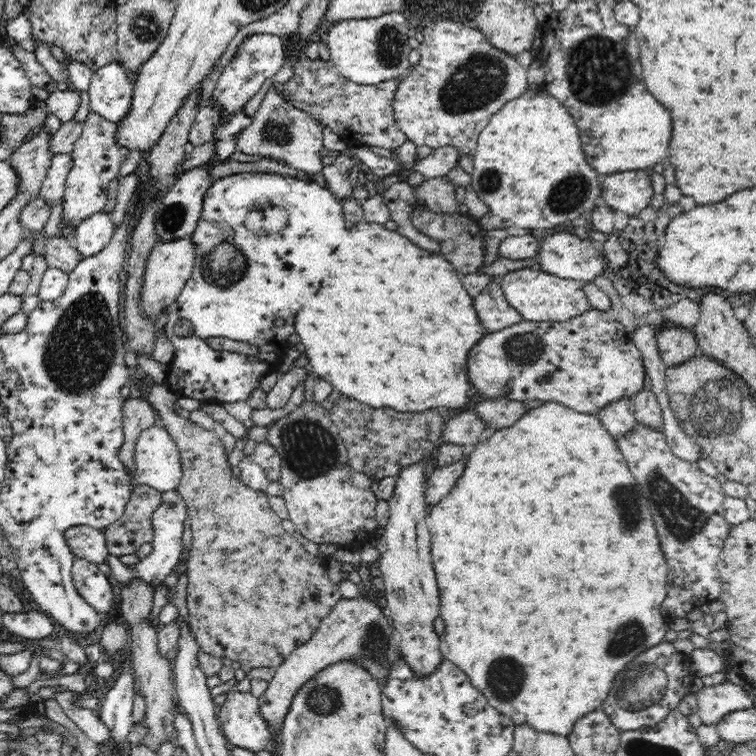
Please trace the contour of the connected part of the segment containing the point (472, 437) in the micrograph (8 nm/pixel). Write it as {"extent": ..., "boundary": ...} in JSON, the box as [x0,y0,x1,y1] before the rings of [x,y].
{"extent":[442,410,488,446],"boundary":[[[459,410],[457,415],[452,415],[445,423],[442,440],[455,445],[474,446],[487,433],[488,428],[485,428],[483,420],[475,412]]]}

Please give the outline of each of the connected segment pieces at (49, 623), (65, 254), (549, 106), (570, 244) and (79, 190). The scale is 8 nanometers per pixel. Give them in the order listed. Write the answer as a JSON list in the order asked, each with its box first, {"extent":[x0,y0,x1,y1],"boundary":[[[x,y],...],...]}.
[{"extent":[1,611,55,642],"boundary":[[[38,611],[26,612],[26,614],[4,613],[1,626],[34,642],[50,636],[55,629],[53,620],[46,613]]]},{"extent":[28,229,83,272],"boundary":[[[45,229],[28,232],[32,238],[32,253],[44,257],[48,266],[70,272],[83,259],[73,242],[57,235],[48,235]]]},{"extent":[471,87,602,230],"boundary":[[[528,87],[518,98],[508,102],[499,112],[496,112],[488,122],[488,125],[480,132],[476,154],[473,158],[474,172],[471,175],[471,183],[477,196],[485,202],[490,210],[488,214],[481,218],[480,225],[484,229],[495,229],[498,227],[518,226],[518,228],[528,228],[530,230],[542,228],[554,228],[559,224],[569,225],[571,222],[577,222],[579,217],[586,212],[592,212],[596,208],[596,200],[600,198],[602,187],[598,182],[598,172],[590,166],[590,162],[586,160],[586,154],[584,154],[584,148],[582,148],[582,142],[580,142],[580,130],[576,120],[572,117],[572,114],[568,111],[568,107],[564,106],[560,100],[556,99],[554,95],[548,93],[548,91],[537,90],[536,87]]]},{"extent":[534,229,606,283],"boundary":[[[568,229],[548,235],[544,241],[540,242],[540,248],[534,257],[537,268],[546,274],[584,283],[591,282],[599,274],[606,272],[606,263],[602,261],[600,245],[592,240],[583,241],[575,233],[569,233]]]},{"extent":[62,112,130,226],"boundary":[[[90,112],[83,120],[82,134],[74,144],[71,153],[72,169],[66,180],[63,196],[64,210],[62,219],[72,221],[77,226],[82,219],[95,212],[100,212],[106,204],[106,192],[109,184],[119,176],[119,170],[130,151],[116,147],[116,130],[118,125],[106,118]]]}]

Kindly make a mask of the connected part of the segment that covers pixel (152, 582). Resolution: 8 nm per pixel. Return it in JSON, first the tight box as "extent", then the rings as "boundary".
{"extent":[108,490,187,588],"boundary":[[[176,490],[162,492],[164,502],[156,508],[156,512],[152,514],[154,521],[154,538],[151,545],[153,546],[150,556],[146,556],[144,560],[137,564],[126,565],[118,561],[118,557],[108,556],[108,563],[111,568],[113,577],[120,585],[120,588],[130,587],[133,583],[140,581],[152,588],[162,587],[167,576],[175,568],[181,556],[181,538],[182,538],[182,523],[187,516],[187,508],[183,498]]]}

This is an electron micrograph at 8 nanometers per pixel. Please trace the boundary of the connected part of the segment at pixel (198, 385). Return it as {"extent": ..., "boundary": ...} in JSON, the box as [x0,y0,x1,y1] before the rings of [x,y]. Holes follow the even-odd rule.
{"extent":[165,173,349,404],"boundary":[[[239,173],[234,175],[229,175],[223,178],[216,180],[215,184],[208,190],[204,196],[204,206],[200,220],[198,221],[197,227],[194,229],[194,232],[191,234],[192,241],[196,246],[196,255],[198,261],[195,263],[194,270],[192,272],[192,278],[184,284],[182,292],[178,295],[178,298],[175,300],[173,306],[169,308],[169,319],[168,323],[165,326],[165,334],[167,338],[171,340],[174,346],[173,359],[168,364],[168,378],[167,385],[170,387],[170,390],[174,392],[179,397],[188,397],[195,398],[199,400],[202,404],[204,402],[234,402],[237,400],[245,400],[250,396],[251,392],[259,388],[260,379],[264,378],[266,374],[272,371],[277,371],[278,367],[282,365],[282,358],[285,356],[285,351],[288,348],[288,343],[286,339],[290,334],[295,333],[295,328],[293,322],[295,321],[295,314],[298,308],[298,302],[302,302],[300,298],[304,298],[304,294],[314,294],[314,286],[318,288],[320,282],[322,282],[322,270],[332,266],[332,258],[330,254],[326,252],[334,252],[342,242],[344,242],[344,233],[347,229],[349,223],[347,222],[346,214],[343,212],[343,206],[341,201],[338,200],[336,195],[332,194],[325,186],[314,181],[304,181],[294,178],[282,177],[275,173]],[[262,204],[263,206],[279,206],[286,215],[286,228],[280,229],[272,234],[266,233],[256,233],[246,225],[246,216],[250,214],[250,210],[256,210],[258,206]],[[275,318],[282,318],[284,320],[284,325],[276,327],[273,323]],[[178,320],[188,320],[192,324],[192,334],[190,336],[178,336],[174,333],[174,326]],[[208,338],[230,338],[230,340],[240,340],[240,342],[248,342],[254,344],[258,347],[258,353],[254,356],[238,355],[237,353],[230,353],[227,351],[216,351],[210,347],[210,344],[206,340]]]}

